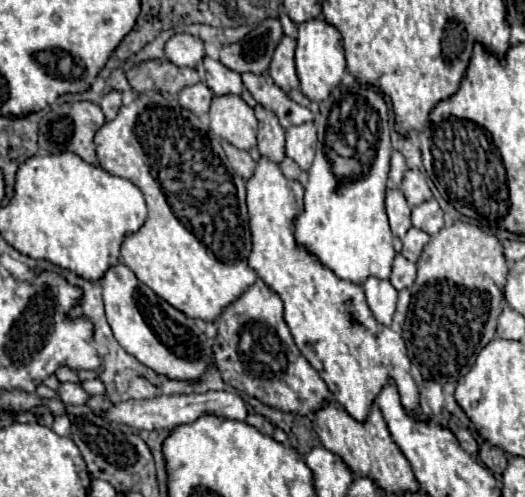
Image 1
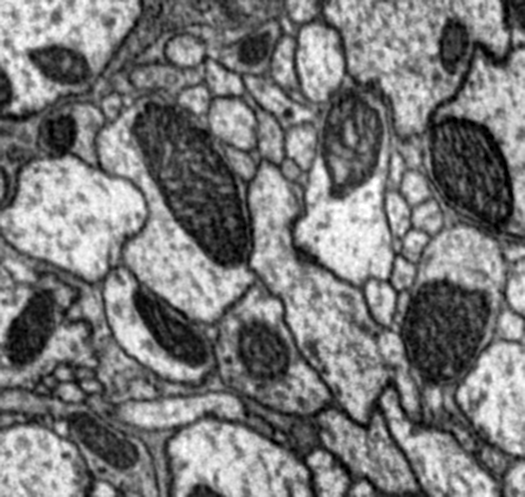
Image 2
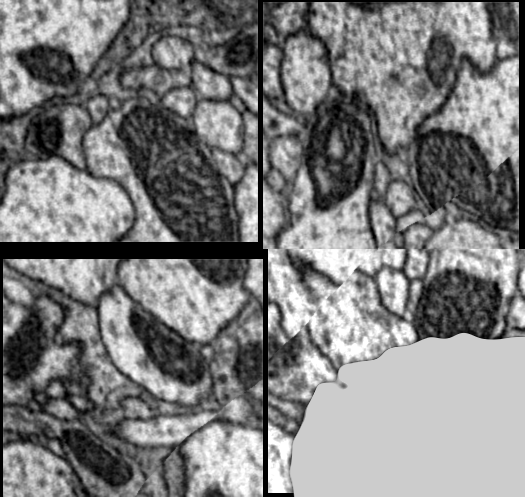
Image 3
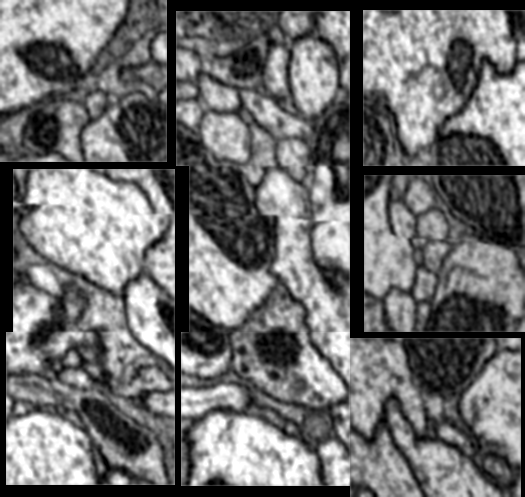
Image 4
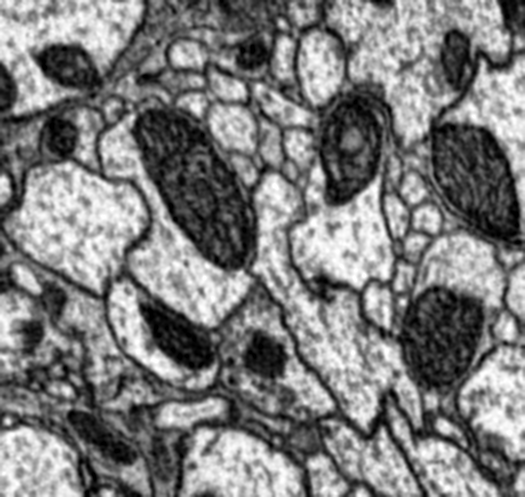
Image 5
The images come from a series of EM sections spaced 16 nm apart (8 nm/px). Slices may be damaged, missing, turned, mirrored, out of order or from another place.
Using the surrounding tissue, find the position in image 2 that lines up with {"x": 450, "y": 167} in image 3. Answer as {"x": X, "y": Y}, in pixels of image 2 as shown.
{"x": 465, "y": 157}

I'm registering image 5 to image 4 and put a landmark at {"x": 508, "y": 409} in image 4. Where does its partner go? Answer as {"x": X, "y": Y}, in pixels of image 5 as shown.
{"x": 505, "y": 402}

